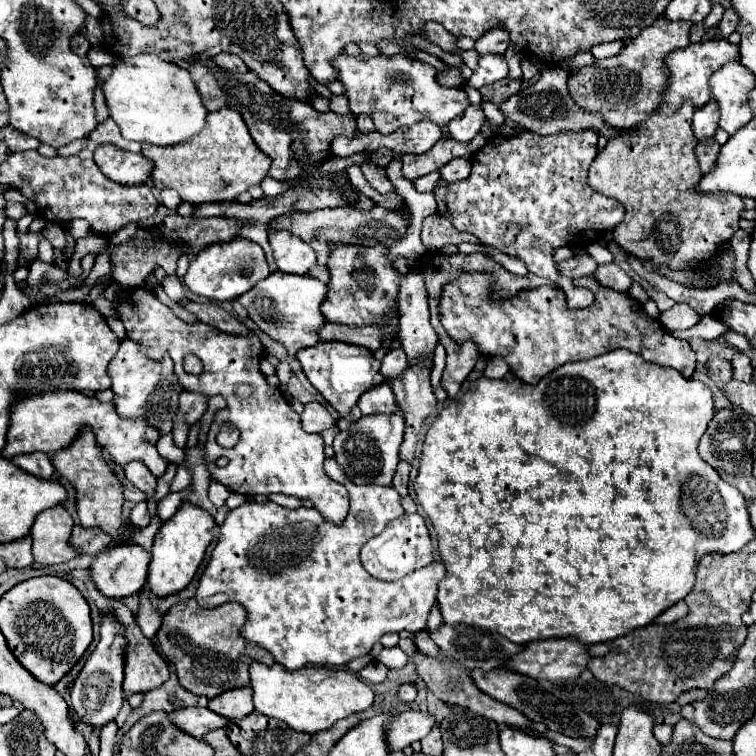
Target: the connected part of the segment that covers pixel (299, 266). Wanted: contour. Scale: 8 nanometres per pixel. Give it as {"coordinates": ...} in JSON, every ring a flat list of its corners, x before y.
{"coordinates":[[284,230,270,234,270,246,280,272,306,274,316,264,316,252,312,246]]}

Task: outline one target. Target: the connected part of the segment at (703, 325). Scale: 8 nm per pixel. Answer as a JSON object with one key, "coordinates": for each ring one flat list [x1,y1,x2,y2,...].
{"coordinates":[[706,316,698,326,687,330,670,330,667,332,675,338,684,340,691,340,692,338,702,338,704,340,716,339,724,334,724,322,712,318,712,316]]}

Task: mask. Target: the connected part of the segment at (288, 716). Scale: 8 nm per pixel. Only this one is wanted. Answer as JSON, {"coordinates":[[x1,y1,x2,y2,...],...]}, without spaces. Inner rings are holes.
{"coordinates":[[254,662,250,666,250,686,254,690,254,706,260,714,278,718,286,722,292,730,306,734,328,730,338,720,368,710,374,702,372,688,364,684,358,676,346,670,324,666,306,666,290,672,280,664,274,664,270,668,266,664]]}

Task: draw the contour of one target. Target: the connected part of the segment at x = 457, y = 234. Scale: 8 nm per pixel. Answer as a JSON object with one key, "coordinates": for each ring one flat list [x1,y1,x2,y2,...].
{"coordinates":[[432,214,424,220,422,242,430,252,440,252,446,244,462,244,462,242,474,242,482,246,482,242,474,234,456,230,446,218,438,214]]}

